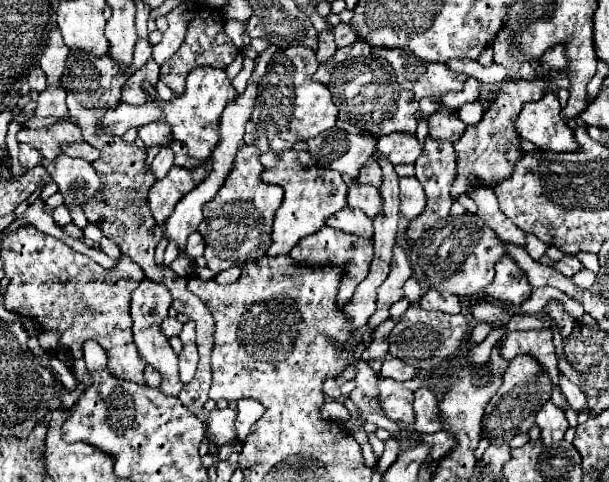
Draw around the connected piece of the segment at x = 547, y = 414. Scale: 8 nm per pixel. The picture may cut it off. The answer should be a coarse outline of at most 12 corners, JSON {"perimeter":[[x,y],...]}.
{"perimeter":[[548,401],[536,415],[542,443],[564,439],[564,411]]}

